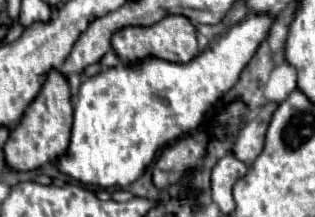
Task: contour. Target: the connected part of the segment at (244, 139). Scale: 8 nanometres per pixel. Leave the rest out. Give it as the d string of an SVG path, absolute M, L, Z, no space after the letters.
M266 103L256 117L244 123L244 127L238 131L238 143L234 145L234 155L244 161L246 165L252 165L258 153L264 145L264 135L270 125L270 117L276 111L276 103Z

